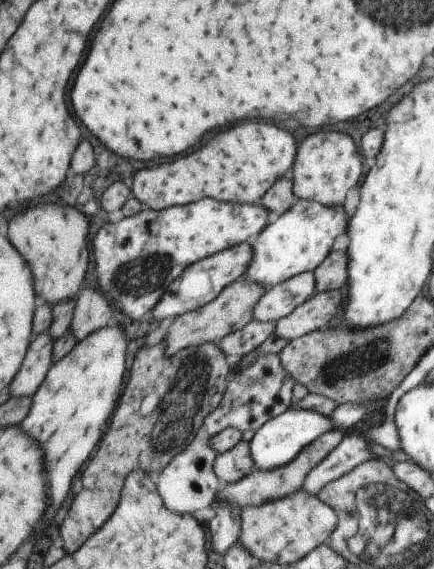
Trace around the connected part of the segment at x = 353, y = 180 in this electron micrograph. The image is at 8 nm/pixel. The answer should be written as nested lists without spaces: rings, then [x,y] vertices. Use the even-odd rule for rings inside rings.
[[[322,131],[310,135],[308,141],[300,145],[299,157],[296,158],[295,169],[290,176],[293,181],[293,191],[299,199],[308,199],[336,207],[344,205],[346,193],[358,185],[362,175],[362,161],[354,141],[346,133]]]

